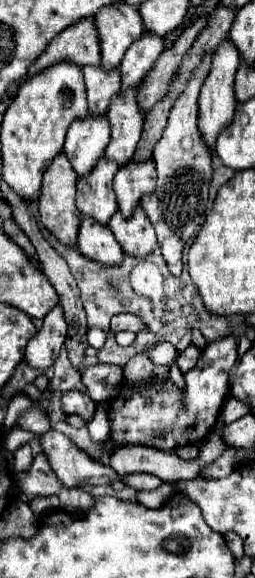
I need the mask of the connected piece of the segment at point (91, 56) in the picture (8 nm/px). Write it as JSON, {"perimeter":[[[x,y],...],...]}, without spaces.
{"perimeter":[[[92,18],[80,20],[60,32],[40,54],[40,58],[28,68],[28,74],[24,80],[30,80],[32,76],[40,74],[42,70],[58,64],[58,62],[74,62],[76,66],[98,66],[100,64],[100,46],[96,28],[92,24]]]}

